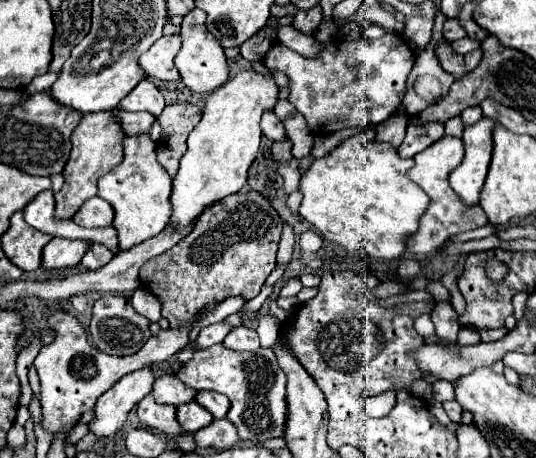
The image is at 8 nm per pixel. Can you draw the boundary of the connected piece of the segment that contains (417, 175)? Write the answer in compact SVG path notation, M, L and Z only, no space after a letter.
M444 135L440 141L436 141L436 145L420 151L414 161L416 165L408 171L408 177L424 189L424 193L430 197L430 205L426 209L426 213L420 217L420 227L414 235L410 235L406 239L406 249L408 253L432 253L436 251L448 237L456 235L456 233L462 233L462 231L468 231L468 229L478 229L482 225L488 223L486 215L482 213L480 207L472 211L464 211L462 209L462 203L460 199L456 197L456 193L450 189L448 185L448 175L452 169L456 169L460 163L462 163L462 157L464 157L464 145L462 145L462 139L458 137L448 137Z

